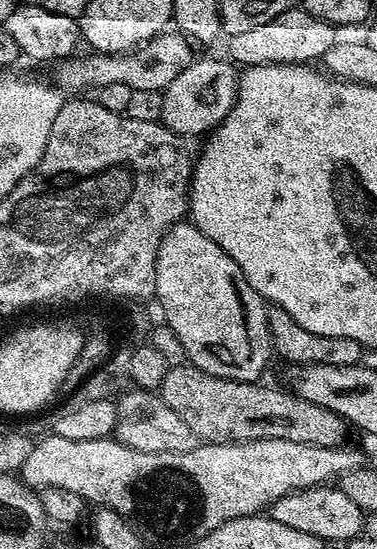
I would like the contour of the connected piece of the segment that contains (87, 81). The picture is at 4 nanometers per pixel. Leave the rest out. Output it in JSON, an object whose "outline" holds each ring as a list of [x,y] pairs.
{"outline":[[[163,33],[155,39],[150,39],[133,53],[124,55],[85,53],[86,55],[79,54],[77,57],[63,59],[53,68],[55,69],[53,78],[57,86],[66,93],[86,93],[89,92],[86,91],[89,87],[101,89],[115,83],[128,85],[132,91],[156,89],[163,92],[172,81],[176,81],[176,77],[180,77],[180,73],[184,73],[184,69],[188,69],[188,65],[196,58],[191,40],[181,33],[170,34]]]}

